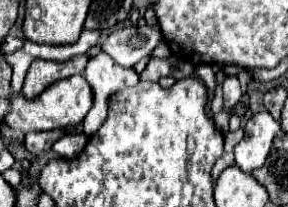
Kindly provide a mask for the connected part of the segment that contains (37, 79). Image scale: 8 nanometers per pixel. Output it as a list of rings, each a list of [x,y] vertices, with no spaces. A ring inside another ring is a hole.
[[[89,54],[69,58],[65,62],[55,62],[55,60],[35,60],[25,76],[23,84],[23,94],[25,98],[35,98],[41,94],[51,82],[57,82],[61,78],[69,78],[73,74],[83,74],[87,66]]]

